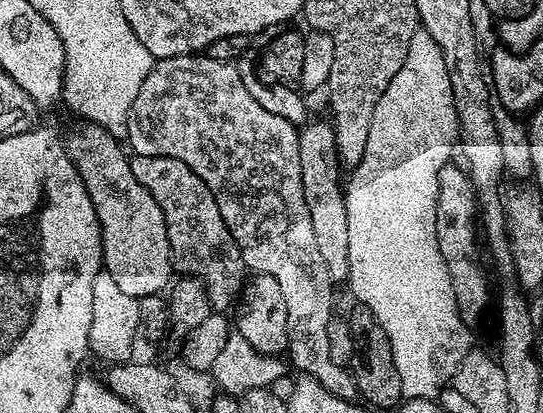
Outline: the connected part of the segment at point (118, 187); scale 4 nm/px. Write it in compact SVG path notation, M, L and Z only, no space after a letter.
M82 122L79 128L65 133L64 143L66 153L76 166L96 210L102 231L104 271L112 274L116 286L120 286L124 294L135 298L156 295L162 287L165 289L171 283L172 277L166 223L160 206L156 206L156 198L152 198L152 194L136 182L136 174L132 174L123 145L108 129L93 122Z

